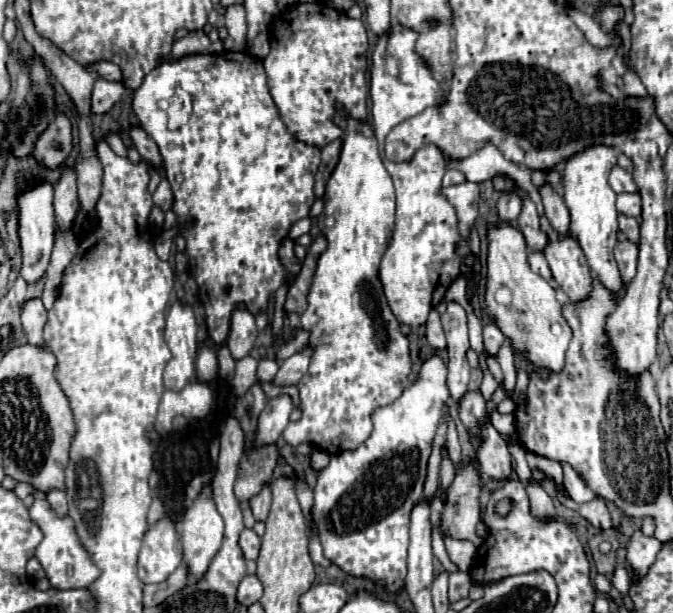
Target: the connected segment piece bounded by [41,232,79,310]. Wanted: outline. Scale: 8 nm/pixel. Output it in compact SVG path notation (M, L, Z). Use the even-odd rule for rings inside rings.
M57 232L55 234L55 248L53 248L49 270L47 270L47 276L45 276L45 290L43 290L43 296L41 296L47 310L53 306L53 302L59 294L63 270L67 268L71 258L75 258L77 246L79 244L77 244L77 238L73 236L73 232Z

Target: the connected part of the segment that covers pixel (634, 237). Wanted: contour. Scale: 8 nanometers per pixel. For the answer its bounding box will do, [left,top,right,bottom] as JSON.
[619,216,639,244]

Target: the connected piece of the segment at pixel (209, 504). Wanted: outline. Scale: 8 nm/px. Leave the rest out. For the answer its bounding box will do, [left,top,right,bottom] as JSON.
[181,486,223,582]

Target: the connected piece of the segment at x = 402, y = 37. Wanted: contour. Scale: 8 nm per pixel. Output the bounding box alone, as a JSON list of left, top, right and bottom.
[371,30,445,156]

